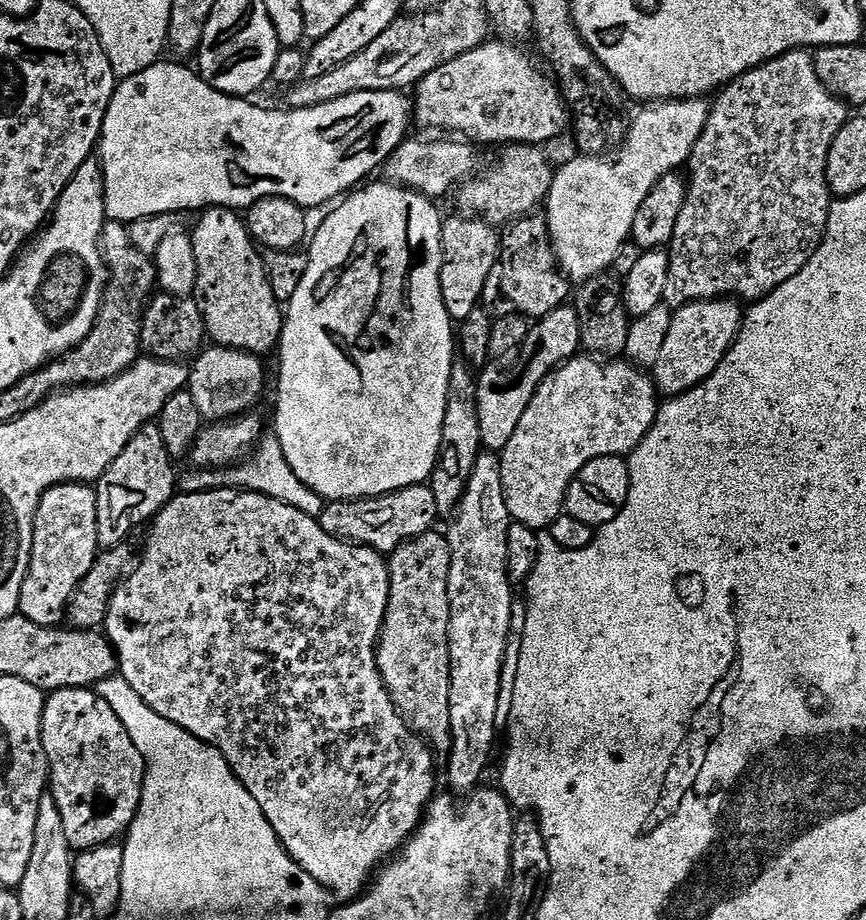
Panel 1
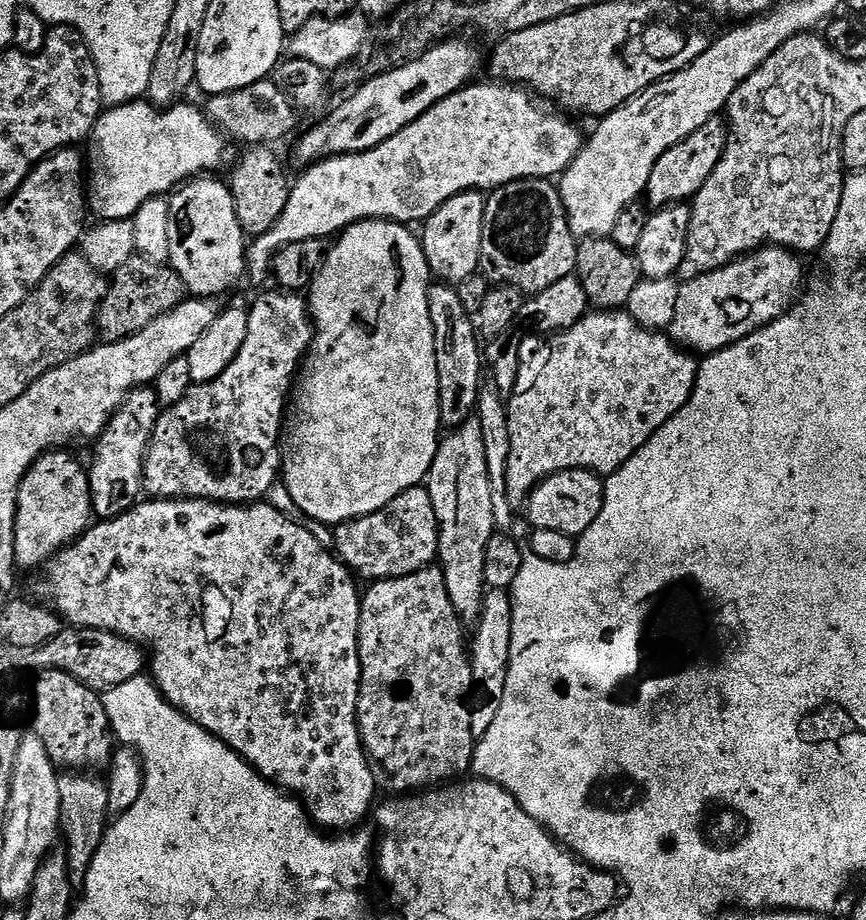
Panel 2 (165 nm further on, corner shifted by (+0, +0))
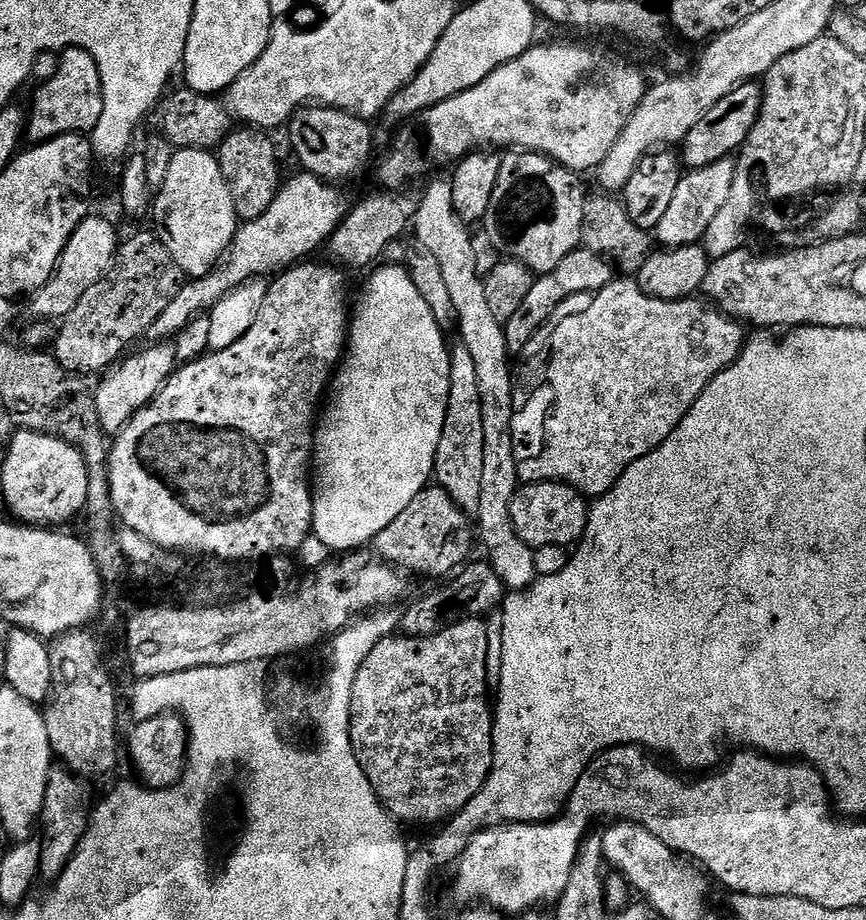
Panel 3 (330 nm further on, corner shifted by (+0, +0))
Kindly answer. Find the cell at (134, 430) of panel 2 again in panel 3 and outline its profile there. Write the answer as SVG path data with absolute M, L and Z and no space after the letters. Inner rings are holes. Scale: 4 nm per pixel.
M152 342L149 348L141 352L125 355L123 359L112 365L99 377L100 385L94 388L98 418L101 426L108 434L115 434L125 428L148 403L162 390L162 386L171 377L178 367L176 345L172 342Z

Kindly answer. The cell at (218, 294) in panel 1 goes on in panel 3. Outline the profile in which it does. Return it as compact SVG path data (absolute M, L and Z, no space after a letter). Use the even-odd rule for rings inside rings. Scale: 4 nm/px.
M177 148L173 151L170 170L166 170L166 182L162 182L155 193L150 212L156 215L155 227L160 241L188 278L206 274L215 266L230 246L238 227L230 186L222 174L219 159L207 148Z

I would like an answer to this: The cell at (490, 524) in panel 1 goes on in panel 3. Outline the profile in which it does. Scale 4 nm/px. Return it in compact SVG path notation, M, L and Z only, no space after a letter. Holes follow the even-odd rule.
M463 346L453 347L450 352L450 398L446 406L446 422L442 426L442 438L438 438L438 454L434 480L439 487L445 488L450 498L465 512L475 513L478 494L482 494L482 397L478 395L478 374L470 350Z

